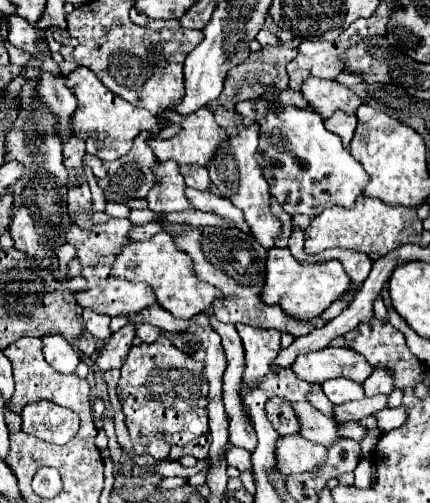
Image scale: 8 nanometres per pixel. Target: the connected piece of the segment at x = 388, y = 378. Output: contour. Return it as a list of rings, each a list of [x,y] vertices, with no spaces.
[[[377,366],[372,375],[364,382],[362,387],[366,397],[374,394],[389,395],[393,390],[393,376],[382,366]]]

